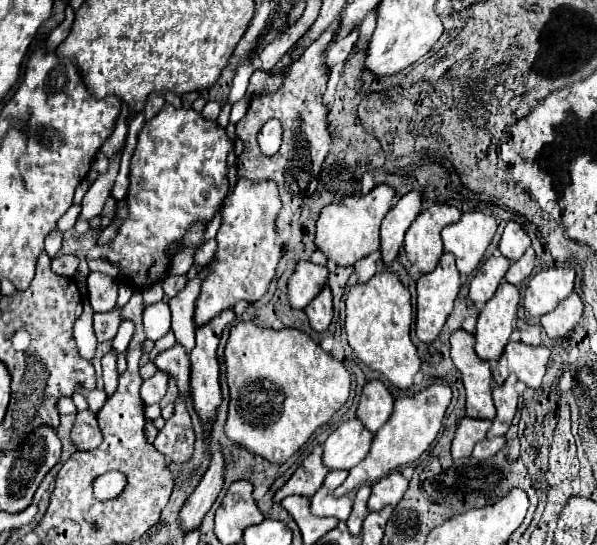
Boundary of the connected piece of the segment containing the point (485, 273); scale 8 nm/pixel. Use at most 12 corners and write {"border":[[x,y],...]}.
{"border":[[496,251],[474,275],[470,299],[492,299],[510,261]]}

